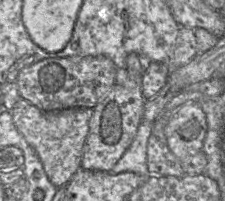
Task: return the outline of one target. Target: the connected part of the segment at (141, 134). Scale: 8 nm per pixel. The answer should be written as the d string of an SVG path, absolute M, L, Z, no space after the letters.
M142 120L133 142L114 165L111 173L132 172L141 177L150 175L147 166L147 143L151 131L152 123Z

